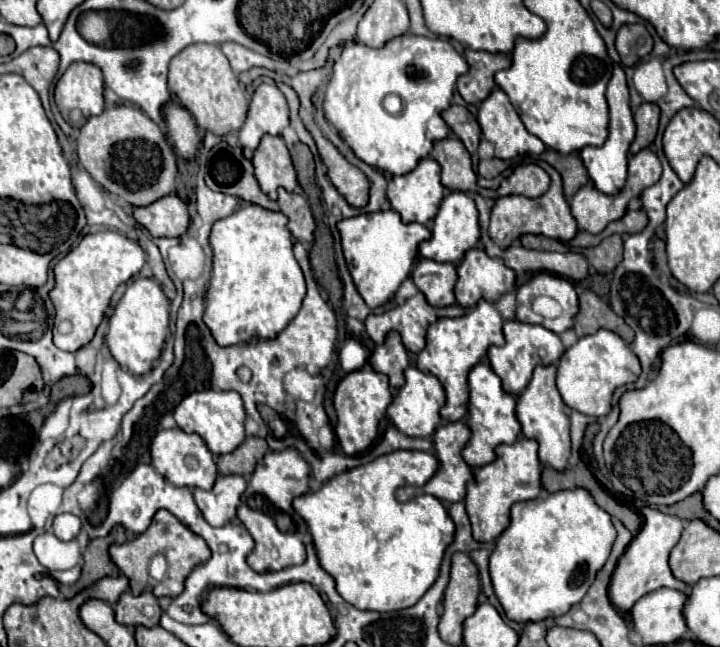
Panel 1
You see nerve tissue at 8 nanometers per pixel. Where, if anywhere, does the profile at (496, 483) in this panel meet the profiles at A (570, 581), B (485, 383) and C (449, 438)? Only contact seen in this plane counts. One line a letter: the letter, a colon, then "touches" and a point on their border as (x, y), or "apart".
A: touches (511, 508)
B: touches (496, 452)
C: touches (467, 485)

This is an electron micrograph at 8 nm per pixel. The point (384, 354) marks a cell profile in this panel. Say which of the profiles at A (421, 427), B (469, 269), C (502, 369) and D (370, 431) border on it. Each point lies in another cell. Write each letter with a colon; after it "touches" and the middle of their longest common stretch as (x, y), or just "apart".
A: touches (404, 376)
B: apart
C: apart
D: touches (384, 374)

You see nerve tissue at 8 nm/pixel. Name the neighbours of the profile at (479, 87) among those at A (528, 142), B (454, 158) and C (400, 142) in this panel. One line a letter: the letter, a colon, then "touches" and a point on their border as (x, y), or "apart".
A: touches (487, 96)
B: apart
C: touches (465, 74)

